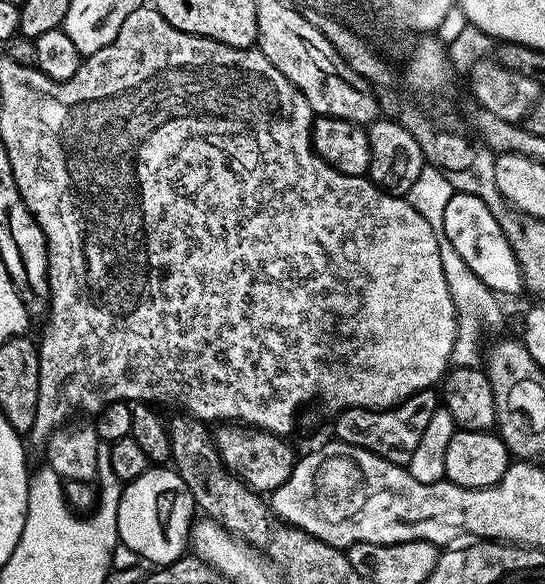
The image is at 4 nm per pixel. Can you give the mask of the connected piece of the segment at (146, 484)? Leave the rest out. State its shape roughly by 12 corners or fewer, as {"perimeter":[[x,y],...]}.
{"perimeter":[[176,468],[121,490],[120,544],[164,567],[186,556],[193,496]]}

